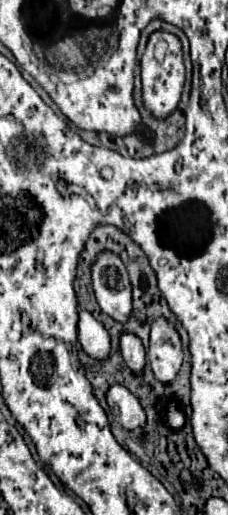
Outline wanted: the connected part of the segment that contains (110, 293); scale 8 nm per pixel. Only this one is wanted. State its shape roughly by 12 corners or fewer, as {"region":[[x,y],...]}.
{"region":[[118,255],[92,265],[100,309],[118,323],[132,313],[132,285]]}

